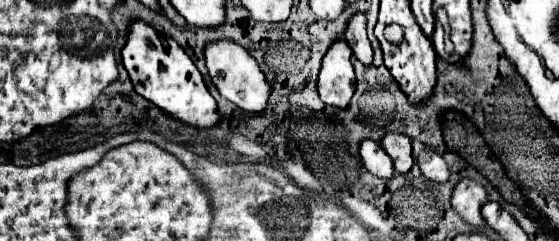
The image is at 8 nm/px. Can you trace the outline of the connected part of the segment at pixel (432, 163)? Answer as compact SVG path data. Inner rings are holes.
M413 141L413 157L417 159L417 165L421 167L421 173L437 183L445 183L449 179L449 169L445 159L429 149L427 145L421 145L421 141Z

